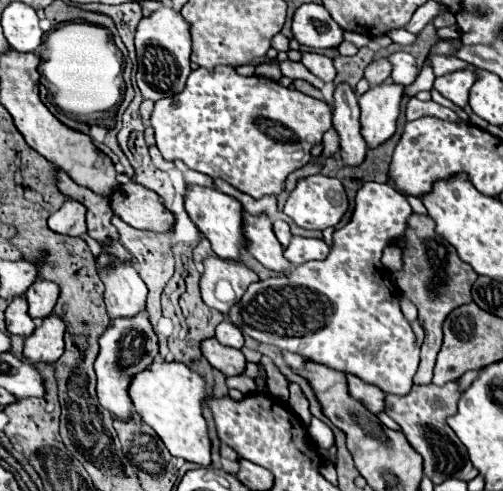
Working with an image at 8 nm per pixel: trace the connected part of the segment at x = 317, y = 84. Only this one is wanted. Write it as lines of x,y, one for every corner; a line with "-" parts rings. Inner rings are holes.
286,60
286,62
278,62
278,66
280,66
282,76
286,76
286,78
290,78
290,80
300,78
300,80
310,82
314,88
322,88
322,82
320,82
318,78
314,78
314,76
306,70
306,66
304,66
302,62
292,62
292,60

